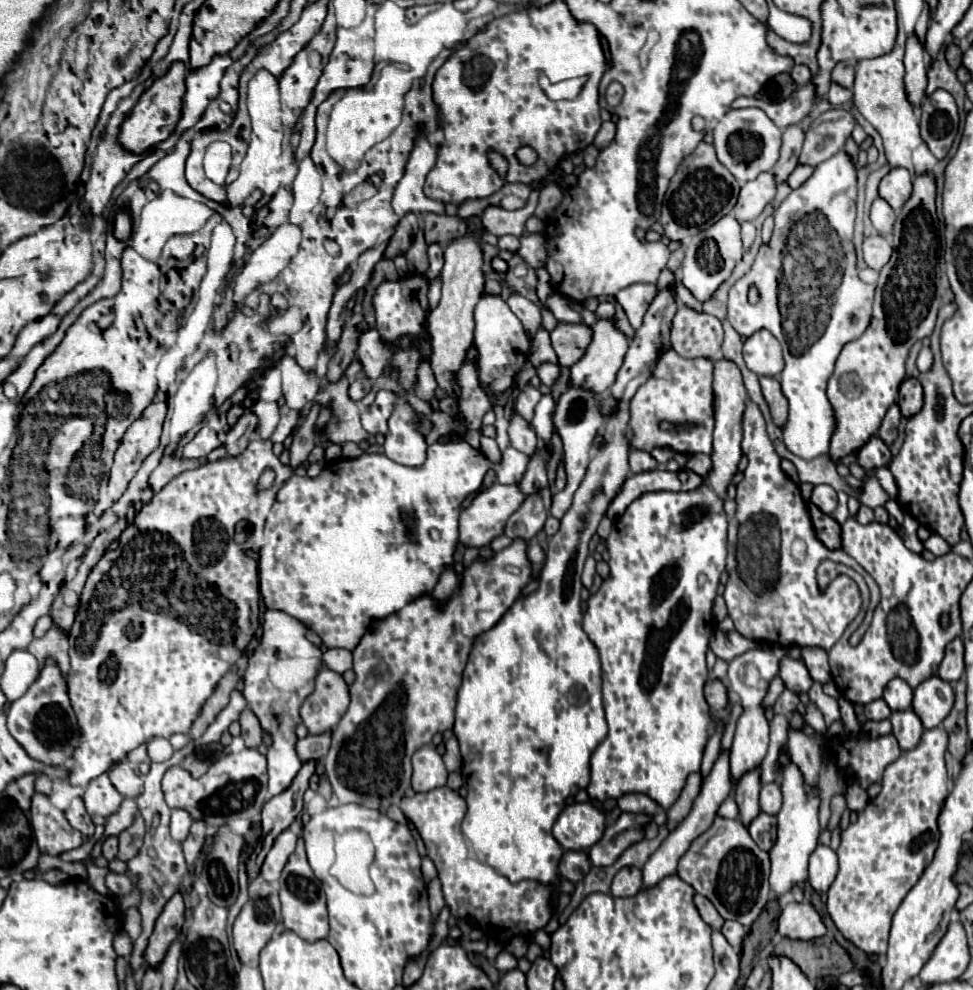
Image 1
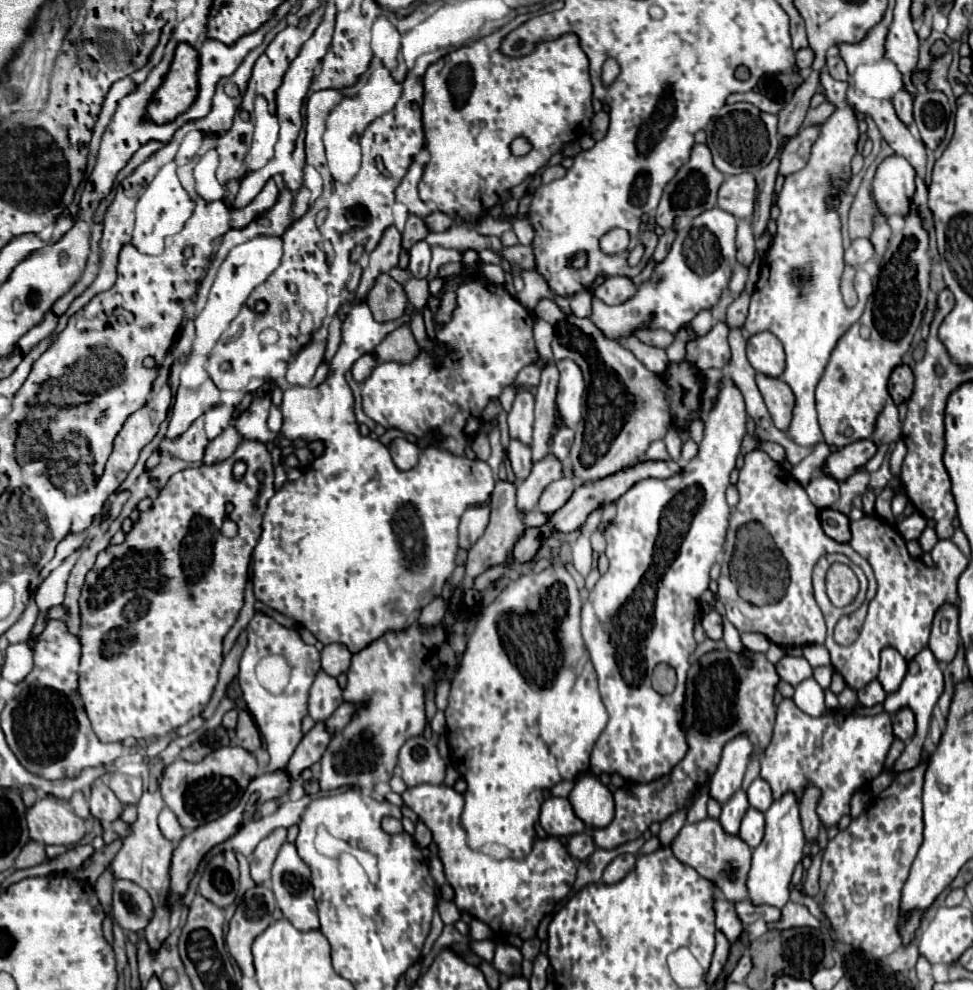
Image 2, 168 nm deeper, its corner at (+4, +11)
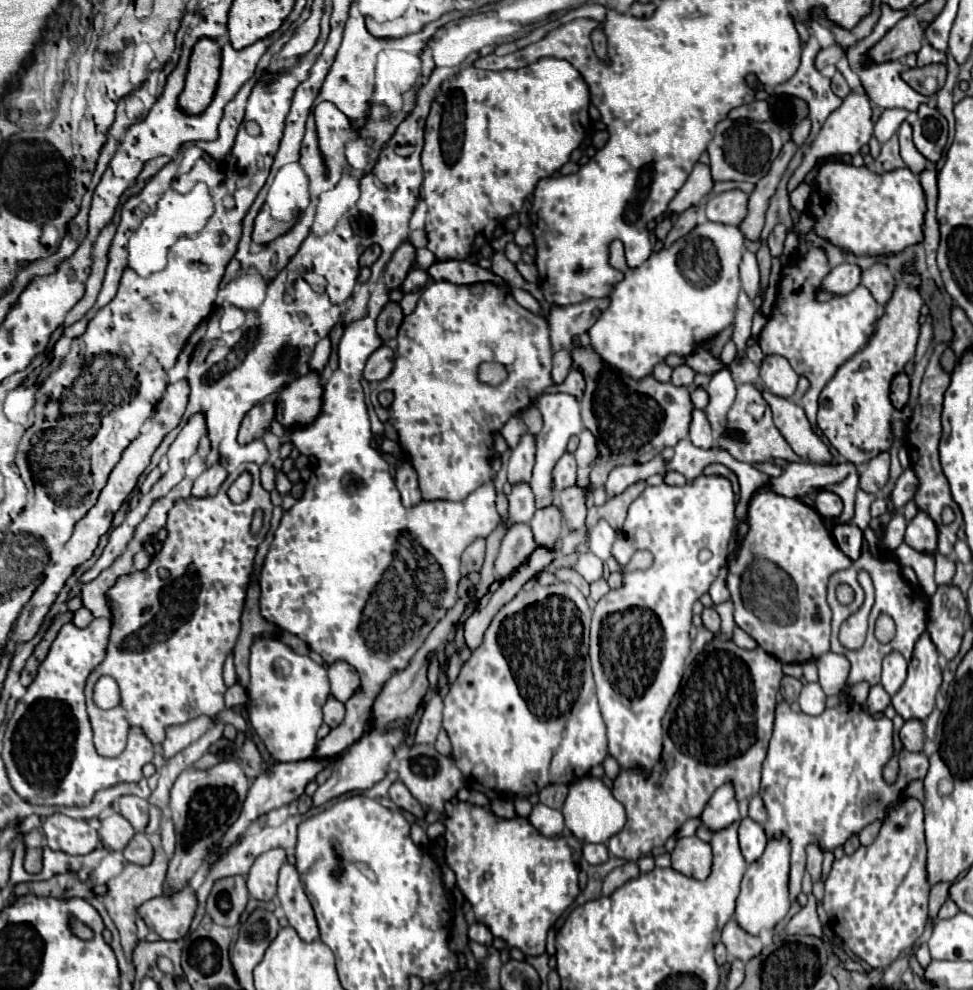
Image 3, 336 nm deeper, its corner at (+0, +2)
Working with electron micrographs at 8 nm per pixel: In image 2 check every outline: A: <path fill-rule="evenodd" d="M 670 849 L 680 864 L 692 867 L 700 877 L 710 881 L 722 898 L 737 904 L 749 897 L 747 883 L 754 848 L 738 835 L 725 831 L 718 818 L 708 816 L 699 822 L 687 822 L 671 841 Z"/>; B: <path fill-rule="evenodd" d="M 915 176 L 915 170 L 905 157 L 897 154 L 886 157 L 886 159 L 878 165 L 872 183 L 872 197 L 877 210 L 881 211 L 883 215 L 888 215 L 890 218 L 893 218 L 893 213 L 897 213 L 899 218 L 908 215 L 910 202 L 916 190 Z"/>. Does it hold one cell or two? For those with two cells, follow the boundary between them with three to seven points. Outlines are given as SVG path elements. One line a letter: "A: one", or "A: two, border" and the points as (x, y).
A: one
B: one

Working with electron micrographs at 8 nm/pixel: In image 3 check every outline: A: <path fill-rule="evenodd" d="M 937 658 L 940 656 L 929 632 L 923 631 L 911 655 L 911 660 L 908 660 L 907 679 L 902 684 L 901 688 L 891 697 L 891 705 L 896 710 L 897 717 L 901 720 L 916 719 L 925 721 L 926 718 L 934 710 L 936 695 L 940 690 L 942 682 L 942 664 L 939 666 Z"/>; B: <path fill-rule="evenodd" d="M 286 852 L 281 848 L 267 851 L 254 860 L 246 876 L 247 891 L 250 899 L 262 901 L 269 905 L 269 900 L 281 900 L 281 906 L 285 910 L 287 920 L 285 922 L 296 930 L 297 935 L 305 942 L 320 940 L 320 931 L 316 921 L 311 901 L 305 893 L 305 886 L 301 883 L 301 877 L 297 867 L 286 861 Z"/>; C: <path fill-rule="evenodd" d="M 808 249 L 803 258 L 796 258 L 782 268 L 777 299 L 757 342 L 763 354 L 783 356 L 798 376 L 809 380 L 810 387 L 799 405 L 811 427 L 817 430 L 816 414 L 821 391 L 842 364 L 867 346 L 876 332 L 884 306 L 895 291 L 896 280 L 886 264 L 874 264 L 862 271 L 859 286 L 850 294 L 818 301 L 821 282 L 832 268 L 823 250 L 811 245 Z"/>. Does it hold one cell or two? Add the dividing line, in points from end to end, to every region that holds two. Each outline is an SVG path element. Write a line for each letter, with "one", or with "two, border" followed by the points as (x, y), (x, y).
A: one
B: two, border (286, 862), (280, 867), (277, 874), (276, 899)
C: two, border (860, 282), (871, 295), (883, 307)

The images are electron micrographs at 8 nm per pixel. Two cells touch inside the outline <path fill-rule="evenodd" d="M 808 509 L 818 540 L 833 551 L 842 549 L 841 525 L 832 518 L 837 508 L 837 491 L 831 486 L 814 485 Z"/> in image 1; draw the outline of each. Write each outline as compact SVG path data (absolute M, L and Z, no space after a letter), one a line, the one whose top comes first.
M825 484L814 486L810 503L817 506L824 514L833 515L834 510L837 508L837 491Z
M808 503L810 517L812 518L813 526L818 540L833 551L842 549L842 529L841 525L832 518L832 515L827 515L821 512L813 503Z

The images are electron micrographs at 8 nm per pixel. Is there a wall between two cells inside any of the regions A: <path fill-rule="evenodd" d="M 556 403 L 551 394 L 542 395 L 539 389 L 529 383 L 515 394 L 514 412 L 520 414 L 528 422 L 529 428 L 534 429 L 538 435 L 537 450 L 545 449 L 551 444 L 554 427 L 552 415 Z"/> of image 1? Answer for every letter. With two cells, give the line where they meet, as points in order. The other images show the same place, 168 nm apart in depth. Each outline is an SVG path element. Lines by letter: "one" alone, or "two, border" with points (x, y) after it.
A: two, border (542, 395), (534, 407), (534, 415), (531, 420), (534, 428)

